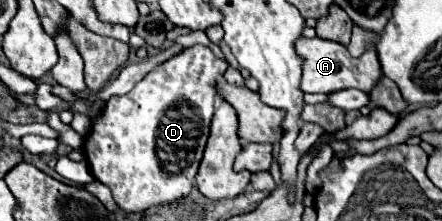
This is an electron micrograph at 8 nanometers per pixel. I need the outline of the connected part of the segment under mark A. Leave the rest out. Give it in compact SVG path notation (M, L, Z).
M299 38L295 48L305 58L303 82L301 82L303 92L331 94L331 92L345 90L345 88L357 88L363 92L371 92L373 86L377 86L377 82L383 78L383 70L379 66L375 48L365 50L359 58L349 56L349 52L343 44L333 42L333 40L321 40L321 38Z

